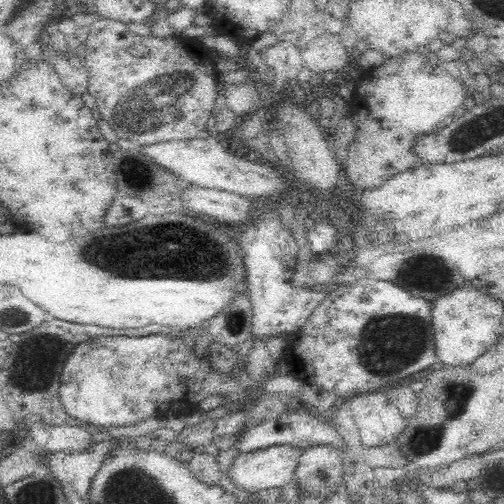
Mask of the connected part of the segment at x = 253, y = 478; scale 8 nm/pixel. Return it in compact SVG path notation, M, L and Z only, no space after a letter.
M269 446L258 450L252 450L248 453L240 453L232 466L228 469L227 476L241 492L252 493L266 488L280 488L294 484L295 470L298 459L302 454L302 448L295 446Z

